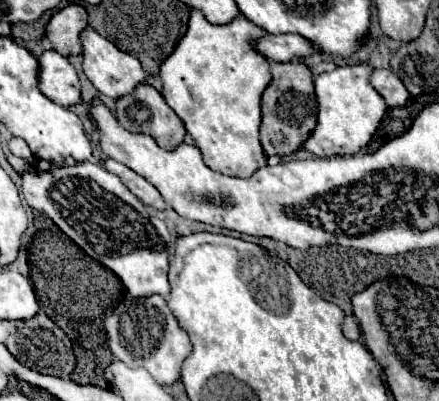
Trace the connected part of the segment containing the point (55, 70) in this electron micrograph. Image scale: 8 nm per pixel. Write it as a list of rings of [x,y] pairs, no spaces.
[[[44,51],[38,57],[38,89],[54,103],[62,107],[70,107],[82,101],[80,97],[80,81],[76,69],[68,63],[68,59],[56,51]]]

